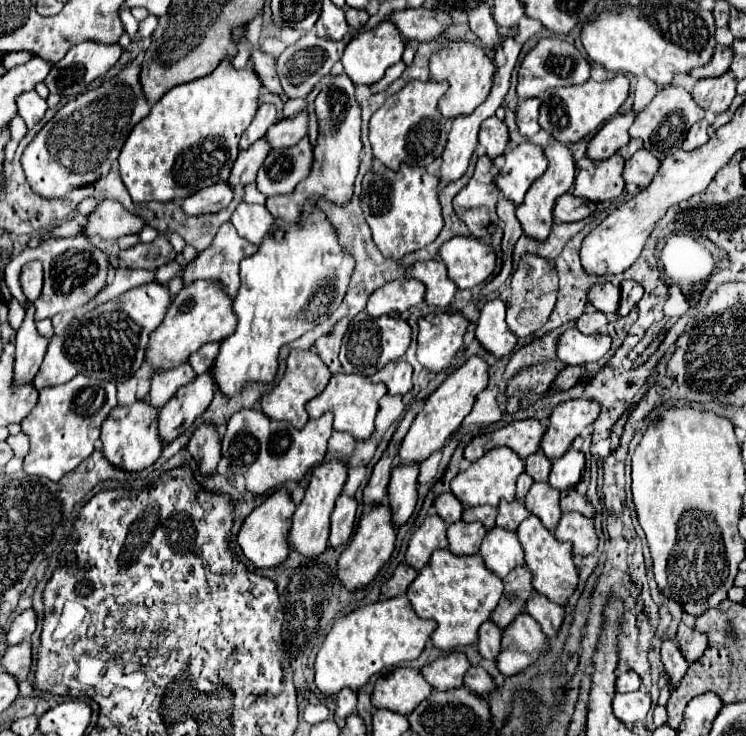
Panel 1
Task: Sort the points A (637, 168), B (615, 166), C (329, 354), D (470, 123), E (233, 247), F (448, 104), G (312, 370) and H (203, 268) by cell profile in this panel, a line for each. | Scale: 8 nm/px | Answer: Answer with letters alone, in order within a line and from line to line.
A
B
C
D
E H
F
G

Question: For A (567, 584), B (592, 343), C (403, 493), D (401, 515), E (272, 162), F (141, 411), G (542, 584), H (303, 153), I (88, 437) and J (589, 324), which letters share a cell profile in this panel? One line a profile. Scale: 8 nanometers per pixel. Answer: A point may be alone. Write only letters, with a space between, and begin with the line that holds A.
A G
B
C D
E H
F
I
J

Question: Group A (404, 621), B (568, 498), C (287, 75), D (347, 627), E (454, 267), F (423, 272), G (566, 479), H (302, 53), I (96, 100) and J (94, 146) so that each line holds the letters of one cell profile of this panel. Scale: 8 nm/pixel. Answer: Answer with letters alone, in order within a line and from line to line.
A D
B
C H
E
F
G
I J

